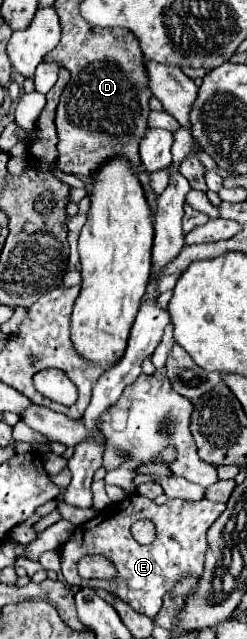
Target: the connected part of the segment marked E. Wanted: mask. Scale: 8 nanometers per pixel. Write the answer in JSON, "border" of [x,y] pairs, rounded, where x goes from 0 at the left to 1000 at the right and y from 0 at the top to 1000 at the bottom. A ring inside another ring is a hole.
{"border":[[[526,773],[478,789],[445,789],[437,795],[405,798],[364,817],[340,817],[316,823],[291,839],[259,848],[243,858],[243,876],[251,876],[251,898],[259,908],[283,917],[324,920],[405,920],[405,908],[332,908],[308,895],[308,883],[348,867],[405,867],[437,873],[470,889],[470,905],[445,905],[421,911],[421,920],[502,939],[534,948],[534,955],[623,964],[640,961],[656,948],[656,936],[704,911],[737,898],[785,898],[810,905],[818,886],[826,886],[826,867],[834,867],[834,829],[874,817],[874,811],[907,801],[915,789],[818,782],[818,786],[721,786],[721,782],[672,782],[656,792],[623,789],[607,779],[583,779],[567,773]],[[551,814],[615,814],[632,820],[632,845],[607,854],[559,851],[534,836],[526,823]]]}

